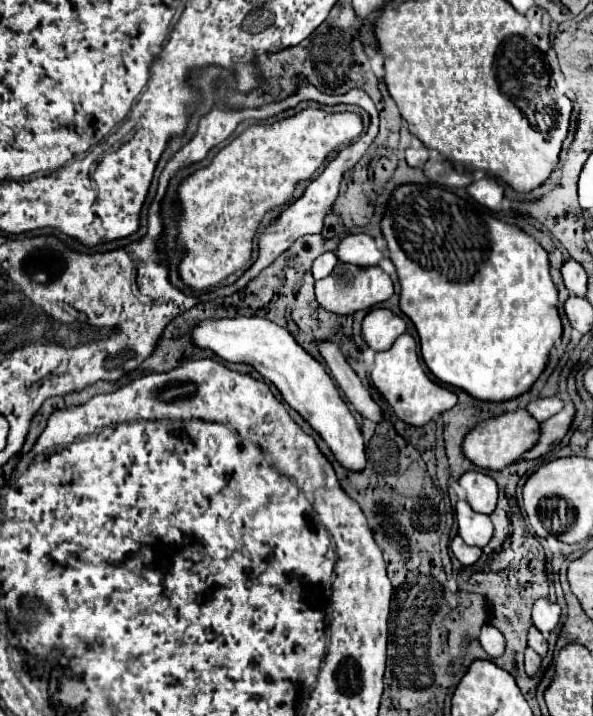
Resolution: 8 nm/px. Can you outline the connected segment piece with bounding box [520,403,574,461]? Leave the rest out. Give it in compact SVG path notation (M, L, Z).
M566 403L564 409L560 413L556 413L554 417L546 419L544 423L540 423L540 439L536 443L536 447L532 447L530 451L526 451L520 461L524 459L538 459L540 455L548 453L550 449L554 449L562 437L566 435L570 423L572 423L572 417L574 417L574 405L572 403Z

